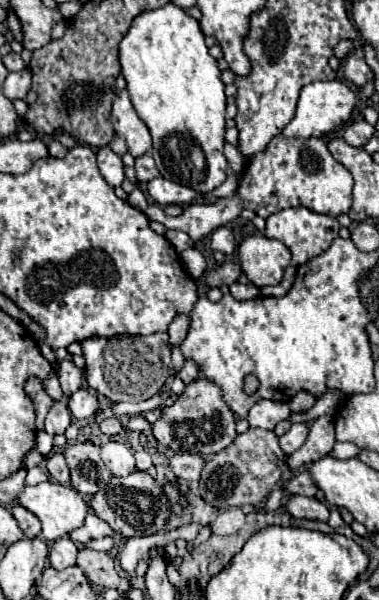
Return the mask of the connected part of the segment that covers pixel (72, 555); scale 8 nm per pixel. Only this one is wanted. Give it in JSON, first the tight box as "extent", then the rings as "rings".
{"extent":[49,536,77,570],"rings":[[[63,536],[53,542],[53,548],[49,552],[49,562],[53,568],[63,570],[67,566],[73,566],[77,560],[77,546],[69,536]]]}

